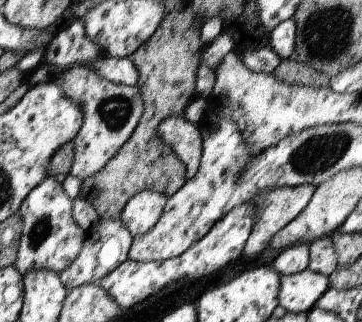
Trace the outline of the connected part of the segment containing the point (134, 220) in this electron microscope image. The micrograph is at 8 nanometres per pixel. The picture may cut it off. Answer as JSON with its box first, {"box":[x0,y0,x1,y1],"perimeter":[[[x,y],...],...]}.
{"box":[122,190,169,238],"perimeter":[[[144,190],[144,192],[136,194],[122,210],[122,224],[130,231],[133,238],[144,236],[162,218],[168,201],[169,198],[165,194]]]}

